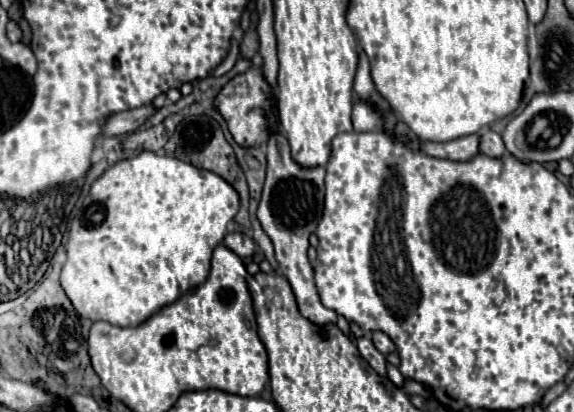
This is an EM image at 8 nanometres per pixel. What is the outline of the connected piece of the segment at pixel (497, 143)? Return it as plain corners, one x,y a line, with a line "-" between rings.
489,130
487,134
481,134
479,138
479,152
491,158
501,158
505,154
505,144
497,132

